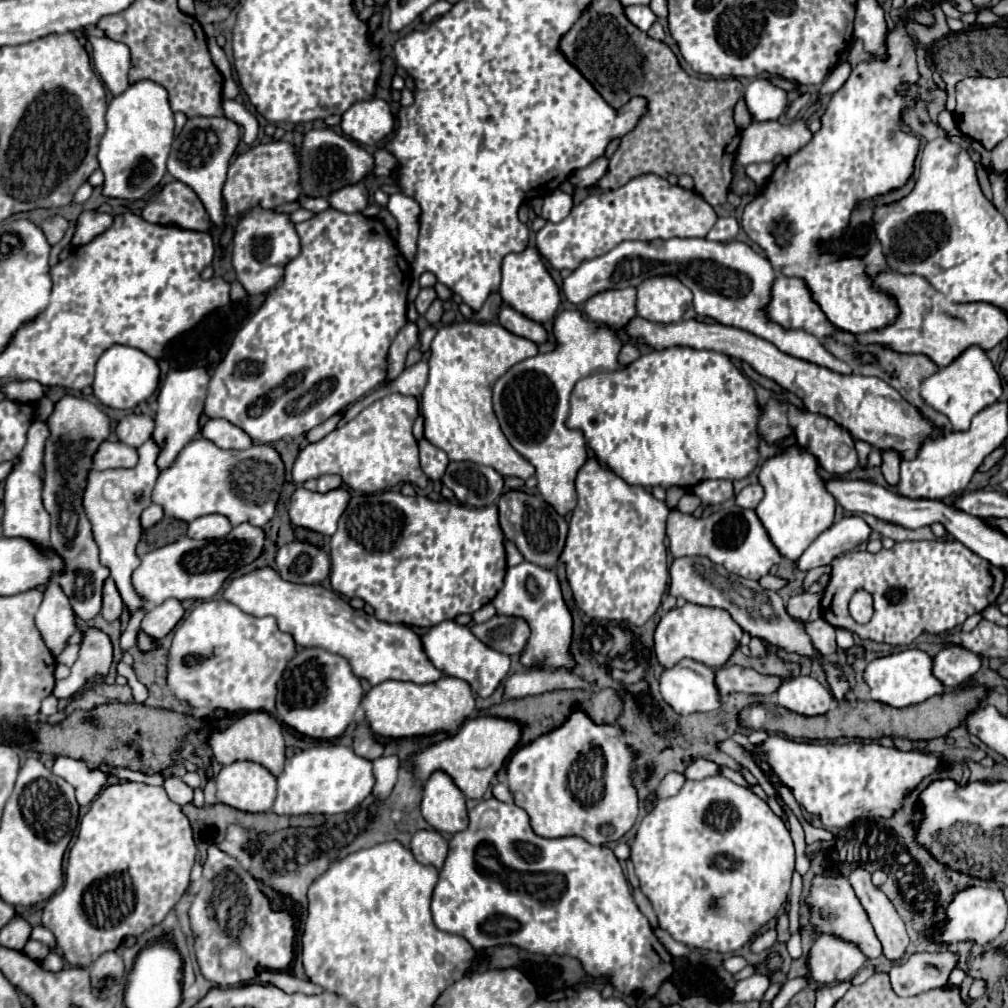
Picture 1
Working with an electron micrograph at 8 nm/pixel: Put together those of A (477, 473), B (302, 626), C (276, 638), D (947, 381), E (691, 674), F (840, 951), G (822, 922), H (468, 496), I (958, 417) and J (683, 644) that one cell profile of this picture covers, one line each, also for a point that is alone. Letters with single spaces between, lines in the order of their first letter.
A H
B
C
D I
E
F
G
J

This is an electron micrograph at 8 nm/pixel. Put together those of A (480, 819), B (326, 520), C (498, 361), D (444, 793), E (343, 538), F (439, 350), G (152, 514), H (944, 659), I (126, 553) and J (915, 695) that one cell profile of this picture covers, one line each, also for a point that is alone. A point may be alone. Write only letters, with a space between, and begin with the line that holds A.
A
B
C F
D
E
G
H
I
J

